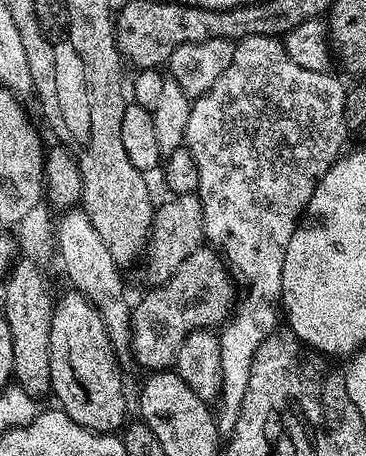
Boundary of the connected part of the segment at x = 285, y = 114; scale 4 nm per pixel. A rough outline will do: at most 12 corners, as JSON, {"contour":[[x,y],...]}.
{"contour":[[279,38],[191,103],[203,236],[242,287],[218,331],[237,424],[285,248],[345,150],[347,92]]}

